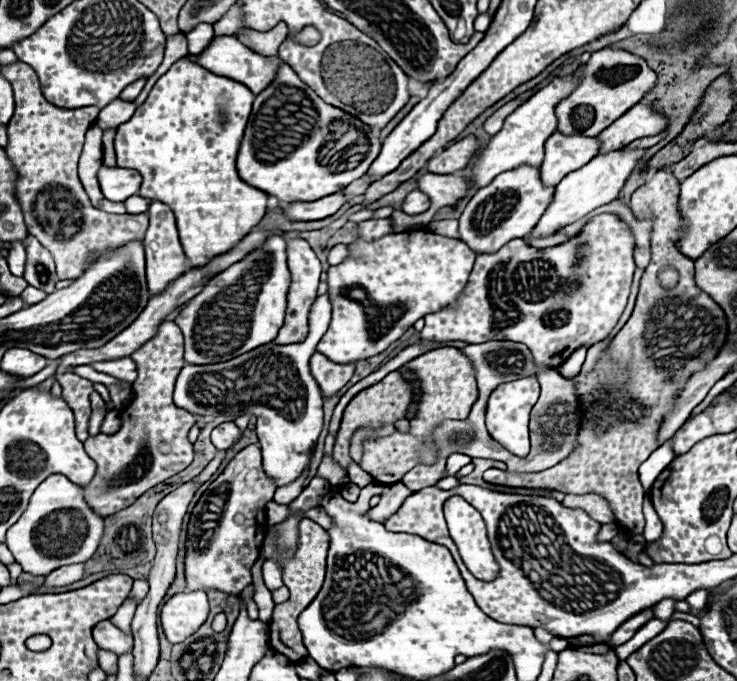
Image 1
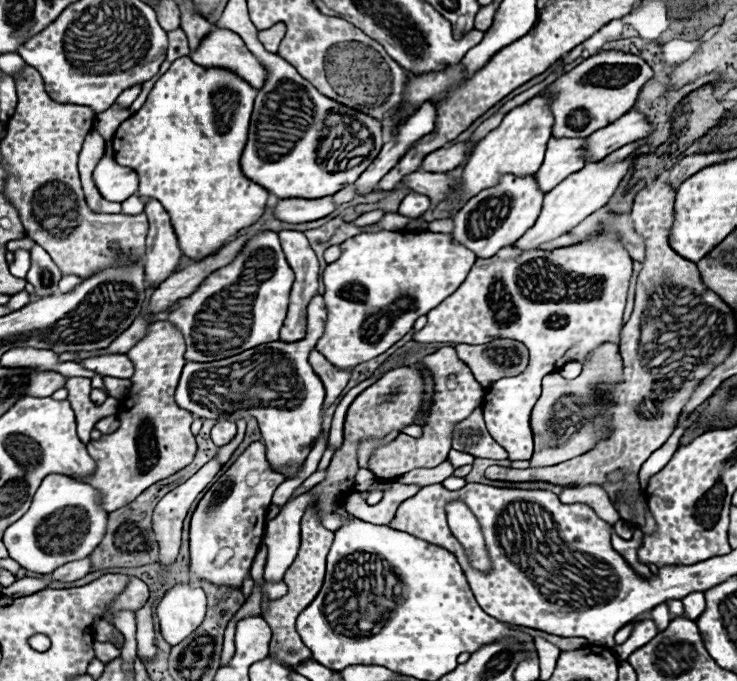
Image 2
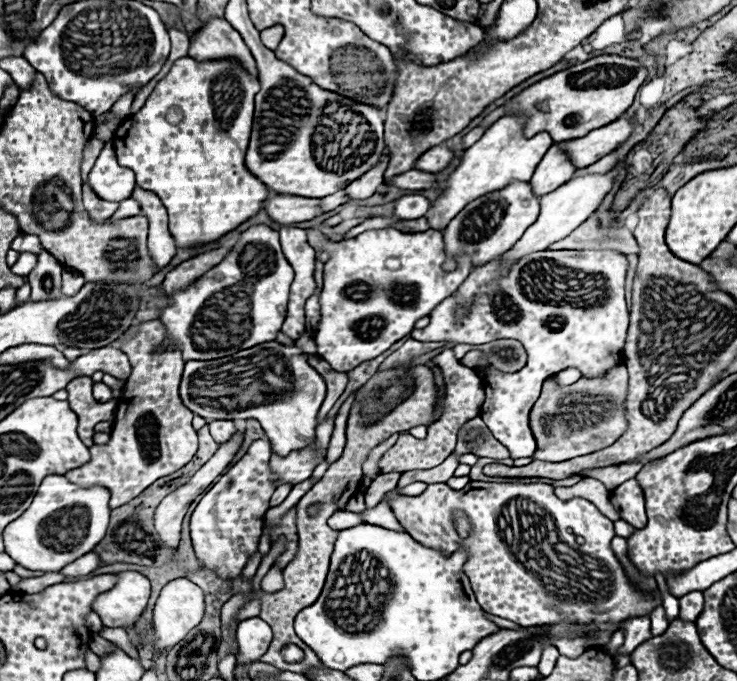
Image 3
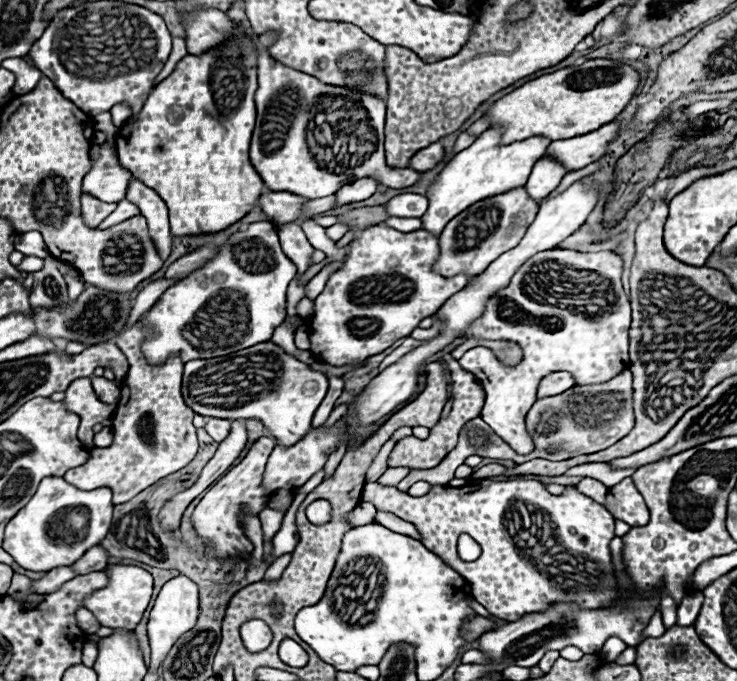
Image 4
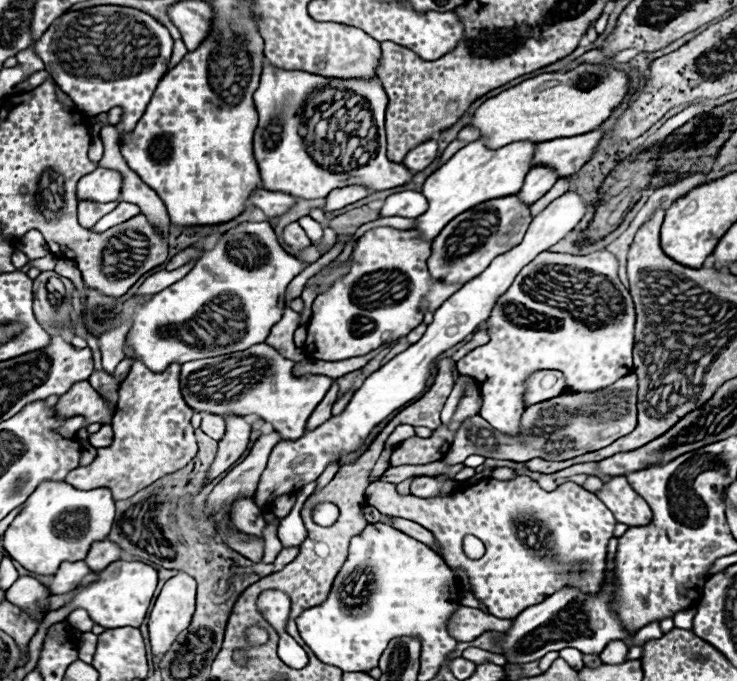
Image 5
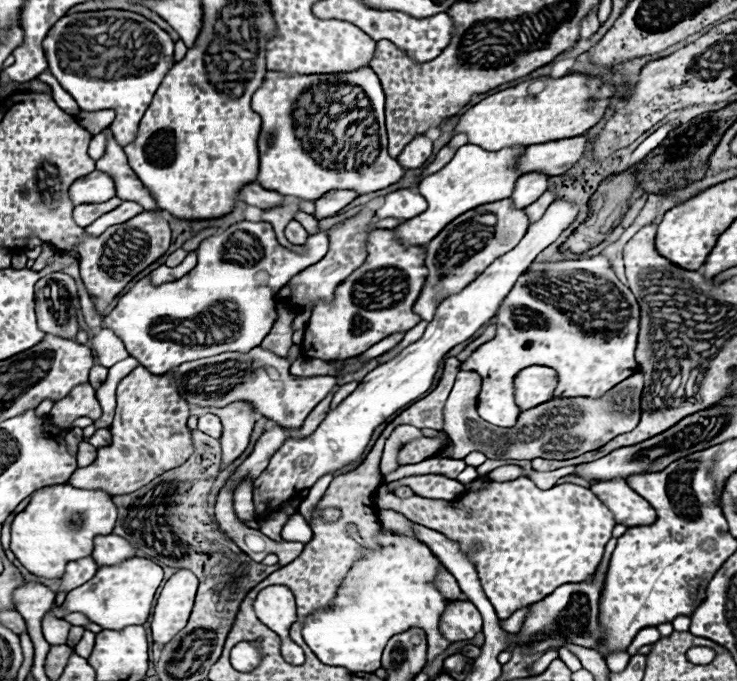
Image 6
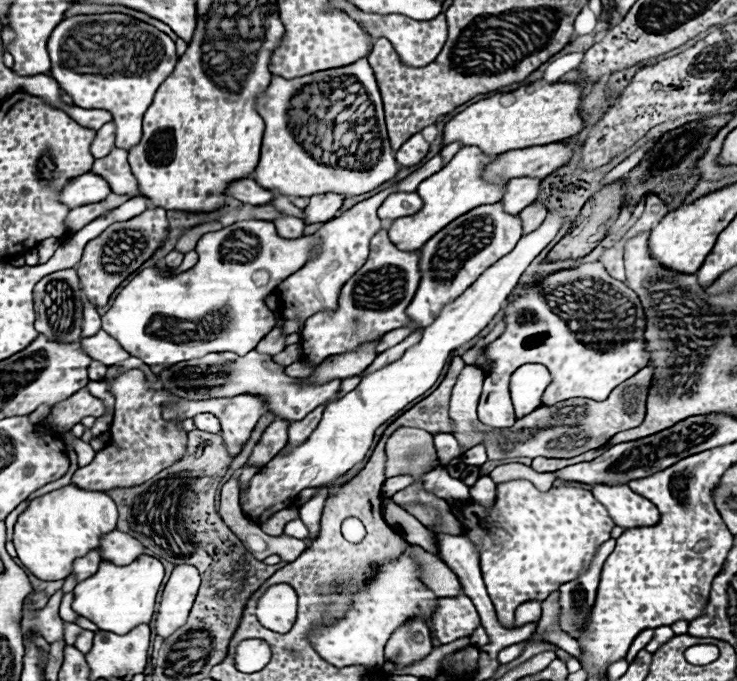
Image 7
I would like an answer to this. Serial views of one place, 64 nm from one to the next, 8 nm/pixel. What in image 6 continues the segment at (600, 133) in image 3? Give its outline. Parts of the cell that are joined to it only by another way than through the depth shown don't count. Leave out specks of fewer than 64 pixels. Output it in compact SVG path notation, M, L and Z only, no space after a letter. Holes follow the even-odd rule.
M574 136L574 138L528 146L526 152L520 154L516 160L518 172L520 174L540 172L546 176L558 176L580 160L588 142L590 140L584 136Z

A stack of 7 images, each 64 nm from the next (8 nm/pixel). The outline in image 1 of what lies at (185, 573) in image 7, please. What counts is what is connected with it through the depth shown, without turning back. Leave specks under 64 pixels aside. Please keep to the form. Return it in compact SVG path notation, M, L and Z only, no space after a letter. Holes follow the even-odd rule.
M204 590L178 592L160 608L160 620L168 642L178 644L192 636L208 616L208 598Z

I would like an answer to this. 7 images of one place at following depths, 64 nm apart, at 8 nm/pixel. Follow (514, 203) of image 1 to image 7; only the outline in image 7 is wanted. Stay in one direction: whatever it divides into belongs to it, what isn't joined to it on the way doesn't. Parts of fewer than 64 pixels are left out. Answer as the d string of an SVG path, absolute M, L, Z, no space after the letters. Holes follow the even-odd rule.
M484 204L452 220L446 228L434 234L420 248L418 266L422 272L422 280L412 302L406 308L406 316L412 320L412 324L418 324L422 328L430 326L446 304L458 298L482 272L486 272L486 268L490 268L496 260L506 256L520 238L520 218L502 212L502 204Z

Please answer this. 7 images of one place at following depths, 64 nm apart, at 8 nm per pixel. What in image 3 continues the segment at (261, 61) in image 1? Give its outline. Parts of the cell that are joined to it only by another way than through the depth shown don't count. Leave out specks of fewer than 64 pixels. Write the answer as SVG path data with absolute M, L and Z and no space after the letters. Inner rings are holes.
M210 18L202 24L200 30L192 34L188 56L194 56L196 60L214 60L230 56L242 60L252 76L256 76L258 72L242 36L224 18Z

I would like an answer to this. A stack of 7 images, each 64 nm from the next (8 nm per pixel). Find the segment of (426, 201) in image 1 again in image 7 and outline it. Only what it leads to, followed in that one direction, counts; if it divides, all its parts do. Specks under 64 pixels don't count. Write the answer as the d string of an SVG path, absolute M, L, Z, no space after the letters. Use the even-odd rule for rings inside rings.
M394 192L390 194L382 206L380 206L380 218L390 218L390 220L396 220L398 216L410 216L414 214L418 208L422 206L422 200L416 192Z

